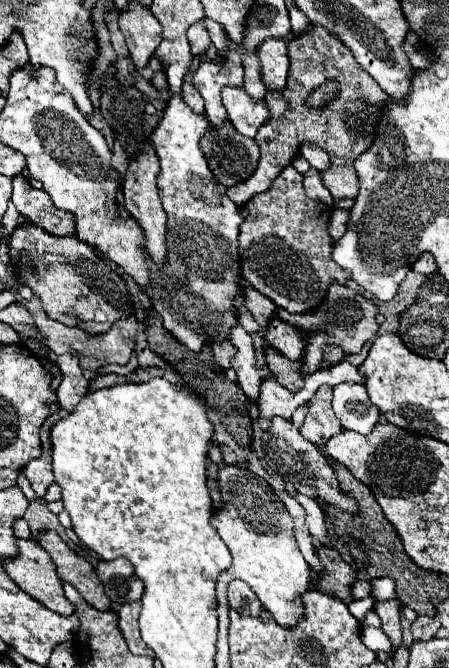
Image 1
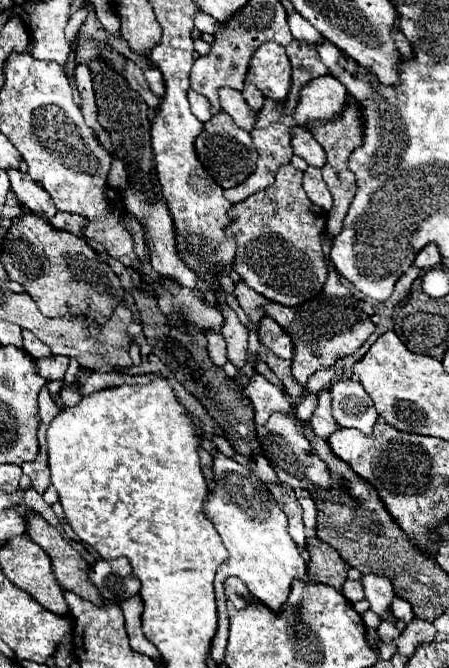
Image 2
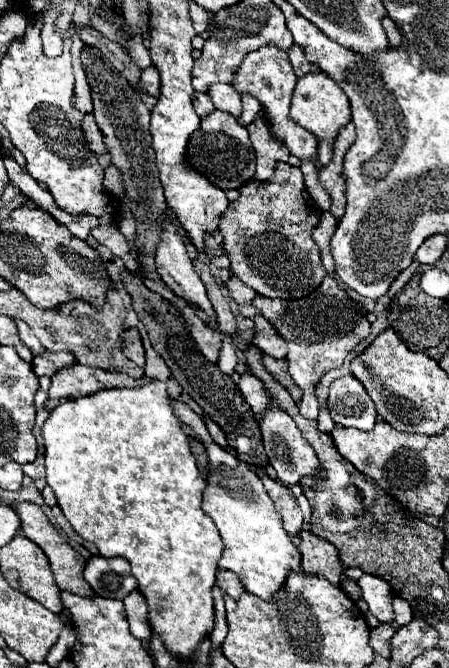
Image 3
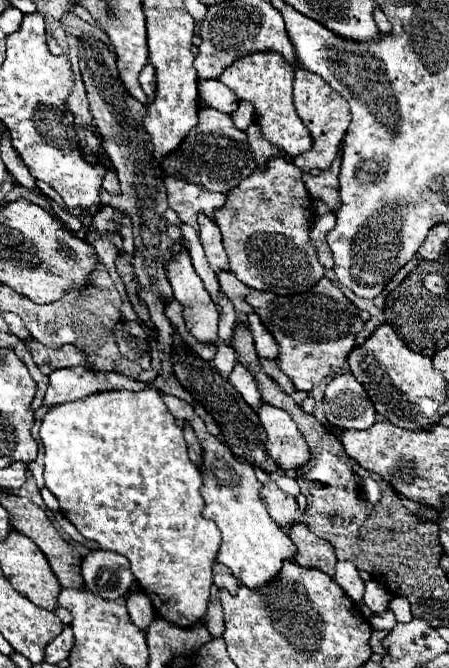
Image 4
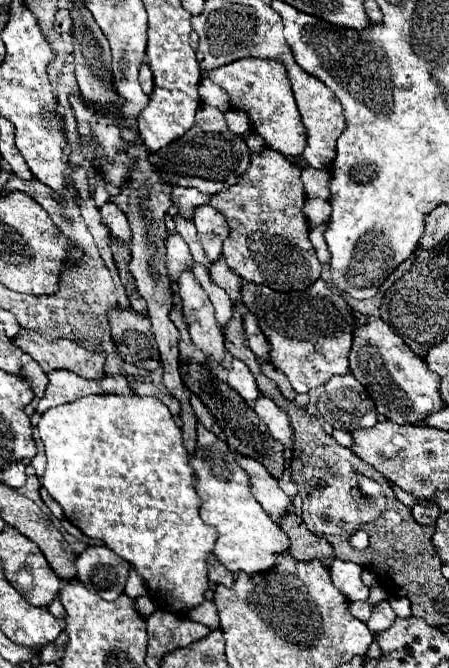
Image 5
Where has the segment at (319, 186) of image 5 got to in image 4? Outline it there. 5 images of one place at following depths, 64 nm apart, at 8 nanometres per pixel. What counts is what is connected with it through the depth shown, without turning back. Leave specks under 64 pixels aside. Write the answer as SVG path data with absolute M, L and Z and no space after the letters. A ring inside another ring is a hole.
M338 152L338 158L334 160L334 164L330 166L330 170L320 171L317 175L303 173L302 177L302 181L311 197L324 200L330 206L332 212L340 206L338 186L336 186L338 170L340 170L340 152Z

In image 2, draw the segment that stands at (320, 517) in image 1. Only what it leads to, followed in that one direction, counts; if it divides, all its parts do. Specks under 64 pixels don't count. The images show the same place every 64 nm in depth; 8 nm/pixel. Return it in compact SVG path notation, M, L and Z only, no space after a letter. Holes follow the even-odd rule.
M300 496L300 504L302 504L302 510L304 510L304 524L308 528L314 528L316 526L316 504L310 496Z

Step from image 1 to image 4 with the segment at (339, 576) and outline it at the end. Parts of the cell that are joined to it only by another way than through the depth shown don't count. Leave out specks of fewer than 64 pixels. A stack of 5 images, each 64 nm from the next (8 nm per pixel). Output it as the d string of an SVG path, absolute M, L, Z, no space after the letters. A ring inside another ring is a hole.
M302 522L292 524L288 536L292 538L292 542L298 548L298 552L294 556L296 564L300 564L304 568L320 568L322 572L334 576L334 566L338 560L336 560L332 544L328 540L312 534Z

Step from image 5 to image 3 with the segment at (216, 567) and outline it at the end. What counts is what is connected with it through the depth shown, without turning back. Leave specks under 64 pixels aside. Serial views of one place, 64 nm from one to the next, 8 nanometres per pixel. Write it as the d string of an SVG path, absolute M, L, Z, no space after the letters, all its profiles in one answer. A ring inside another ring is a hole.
M218 568L218 572L216 572L216 584L218 584L218 588L222 592L230 594L234 600L238 600L238 596L244 592L244 586L240 584L238 576L234 572L224 570L224 568Z

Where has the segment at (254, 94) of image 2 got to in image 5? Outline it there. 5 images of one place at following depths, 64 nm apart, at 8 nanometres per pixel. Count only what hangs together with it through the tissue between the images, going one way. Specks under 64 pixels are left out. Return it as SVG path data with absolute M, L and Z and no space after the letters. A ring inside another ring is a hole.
M228 110L226 114L224 114L224 118L226 118L226 124L228 124L228 128L236 134L236 136L244 136L248 130L250 130L250 126L248 126L248 114L246 112L232 112L232 110Z

